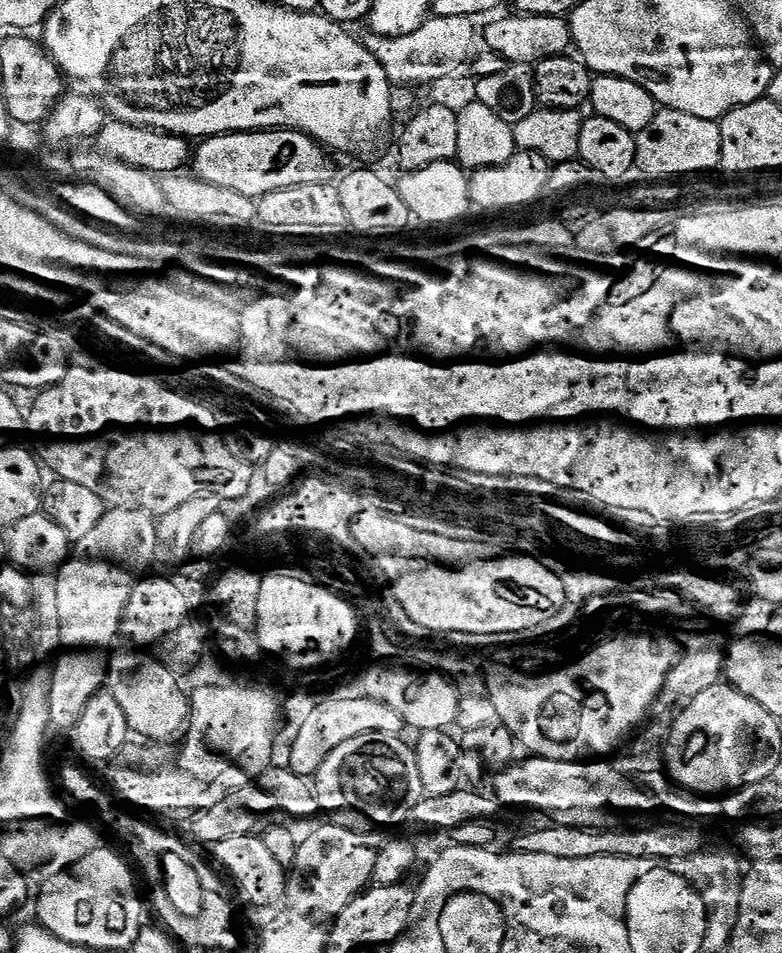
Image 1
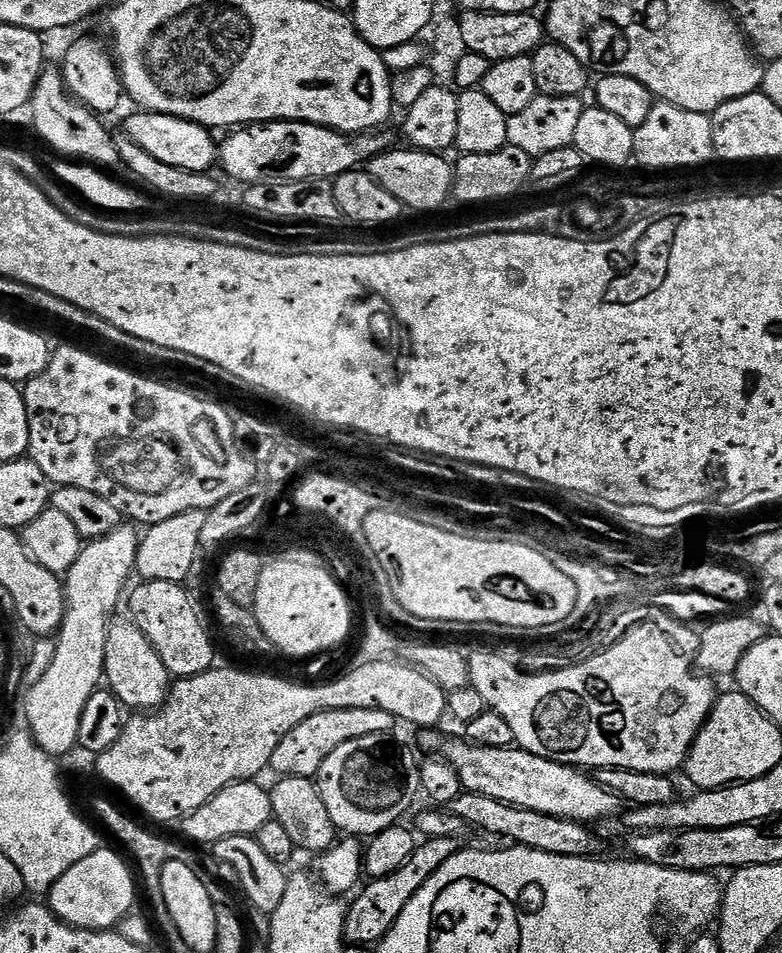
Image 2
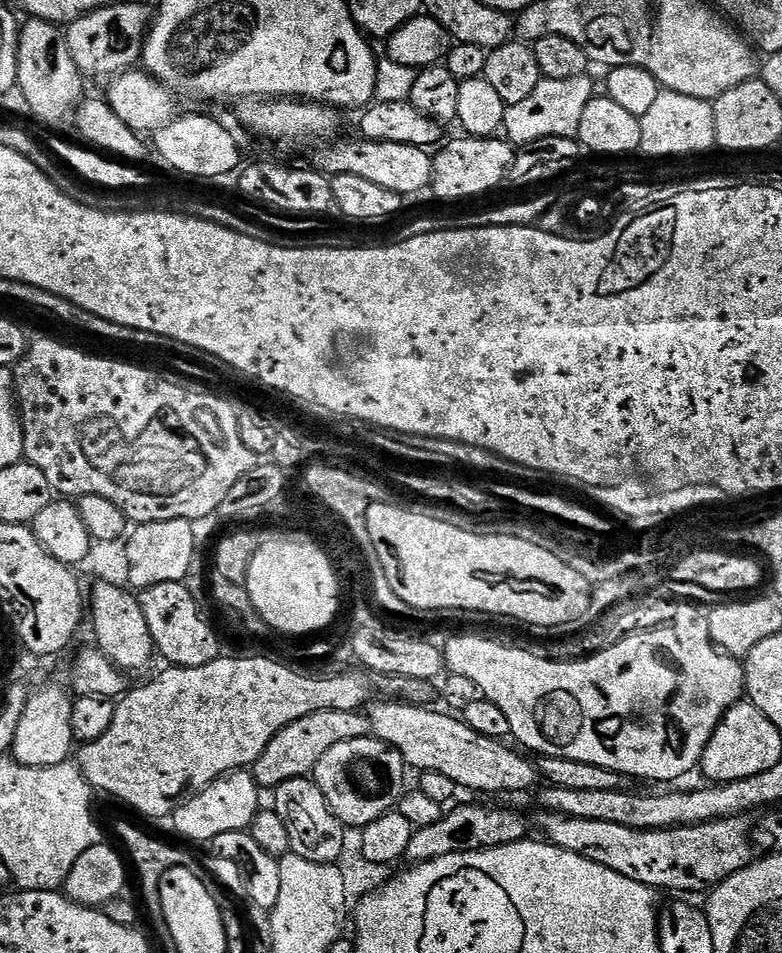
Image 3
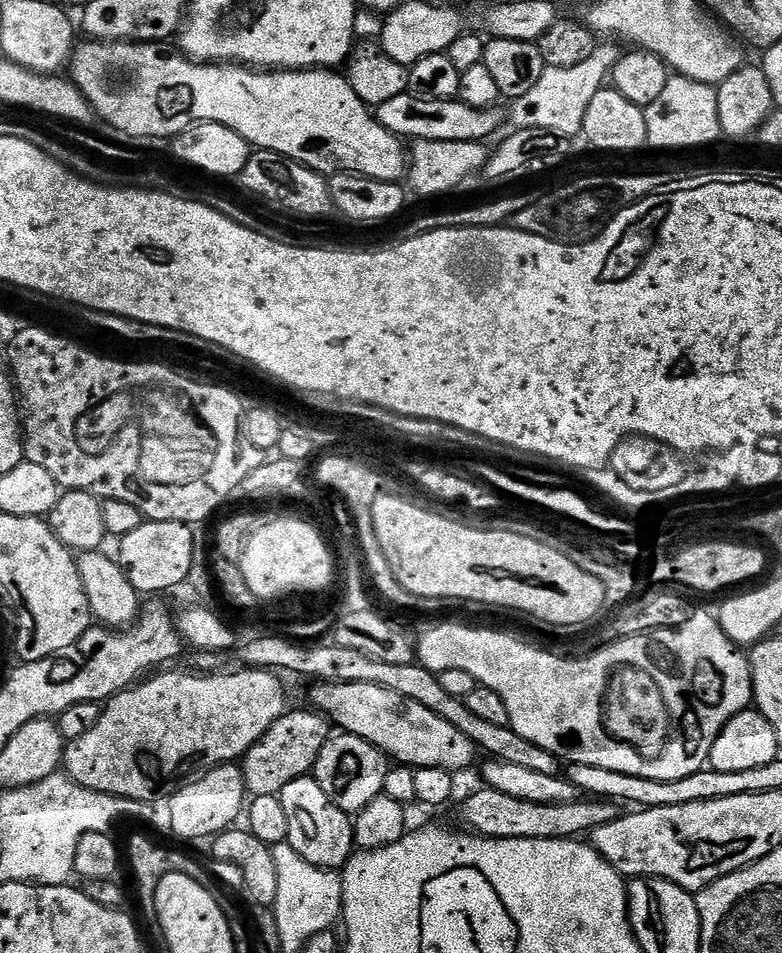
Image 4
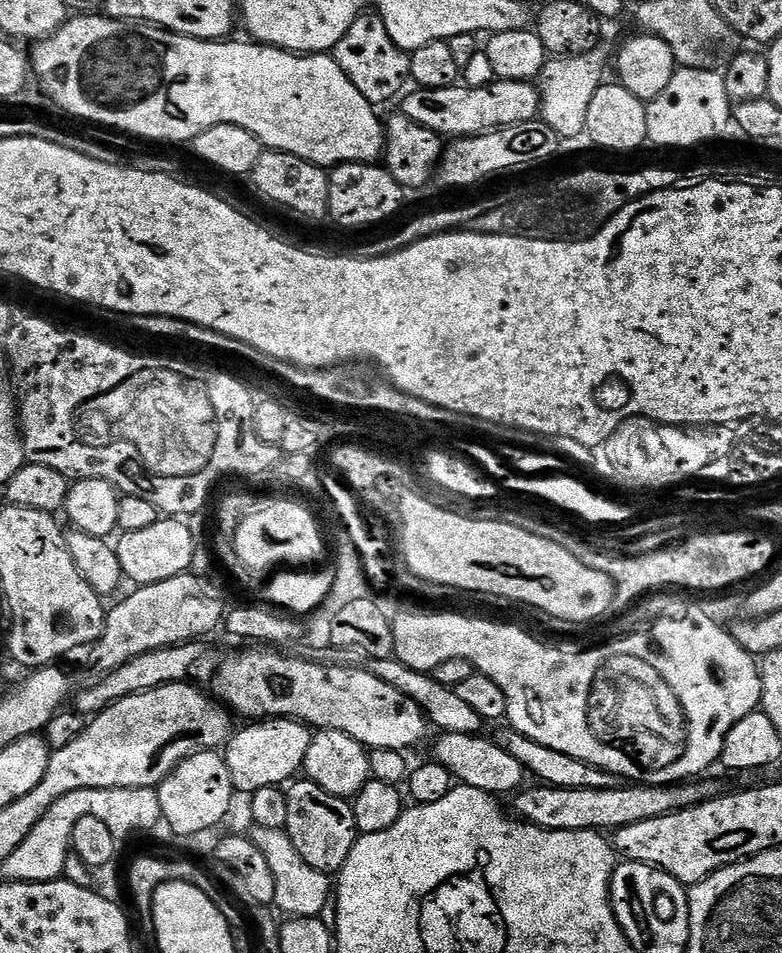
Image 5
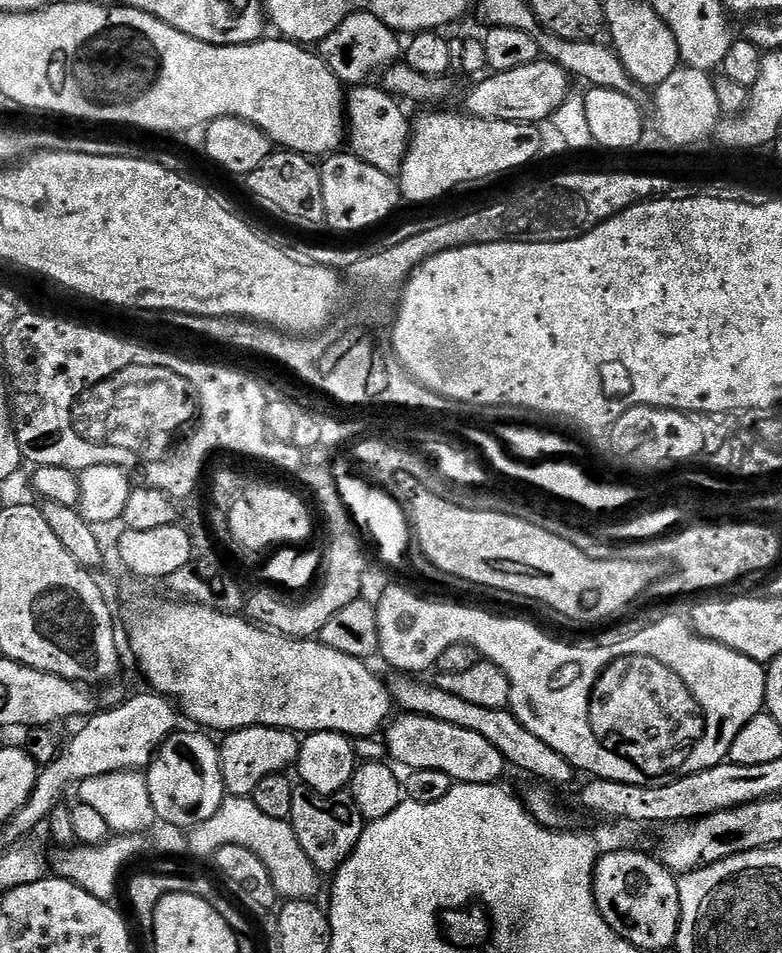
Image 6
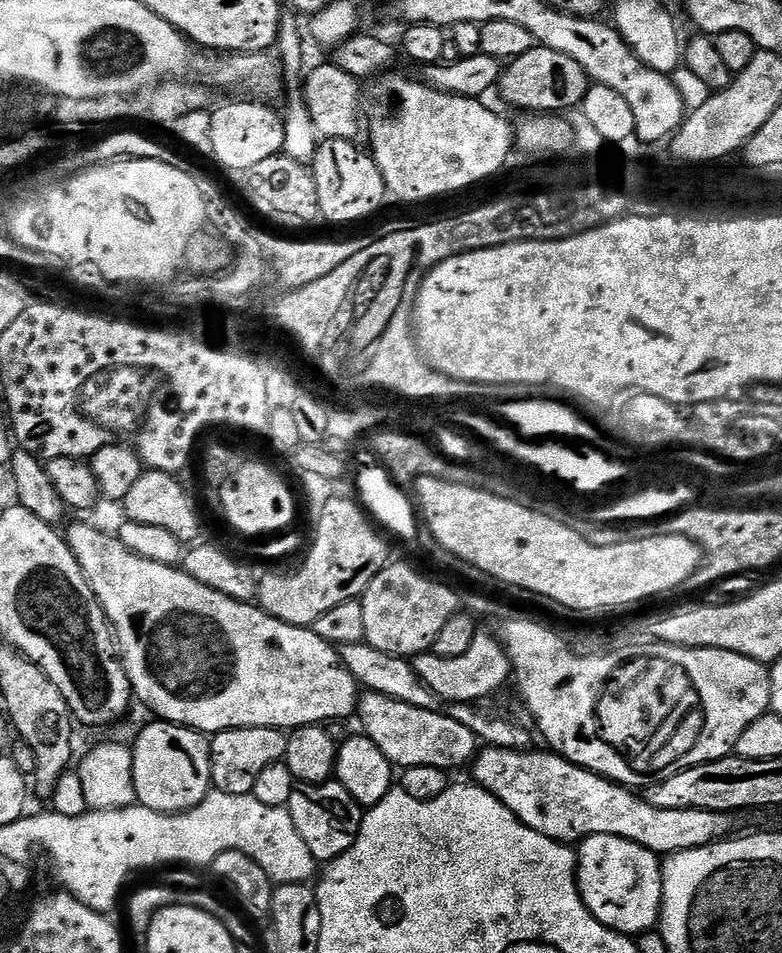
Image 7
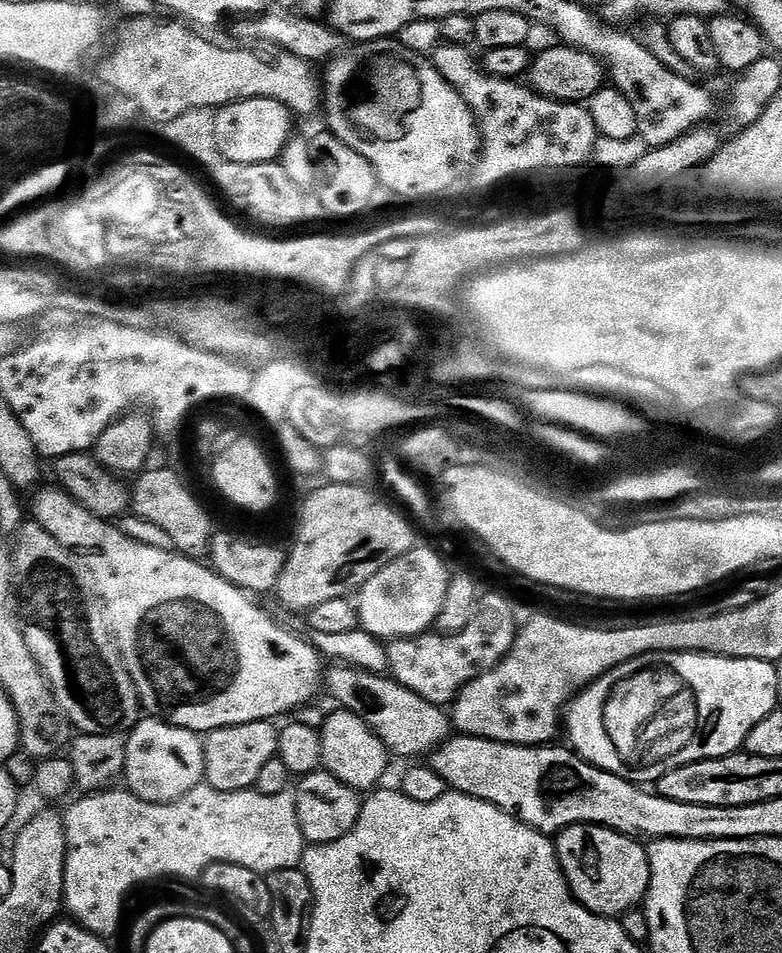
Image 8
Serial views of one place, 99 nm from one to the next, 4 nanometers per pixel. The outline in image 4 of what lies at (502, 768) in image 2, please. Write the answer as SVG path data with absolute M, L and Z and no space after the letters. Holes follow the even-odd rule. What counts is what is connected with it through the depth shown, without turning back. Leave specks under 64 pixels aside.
M316 682L311 687L311 707L335 727L337 724L341 733L370 742L395 763L397 760L400 764L409 764L409 769L438 766L456 774L459 768L470 767L478 757L476 744L470 742L466 734L450 726L446 718L438 718L434 710L426 710L426 706L418 706L418 702L402 698L402 694L394 694L394 690L386 690L386 686L374 686L366 682Z

